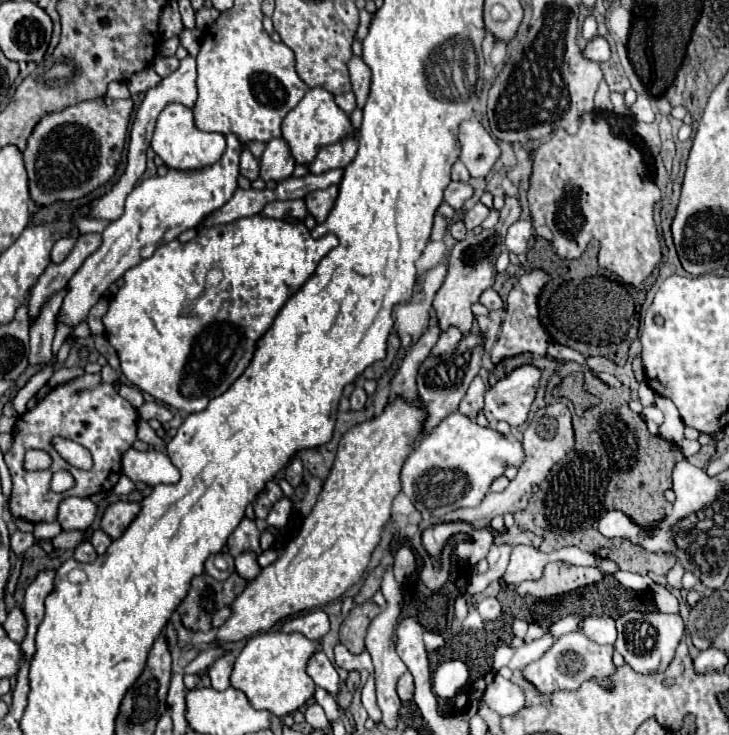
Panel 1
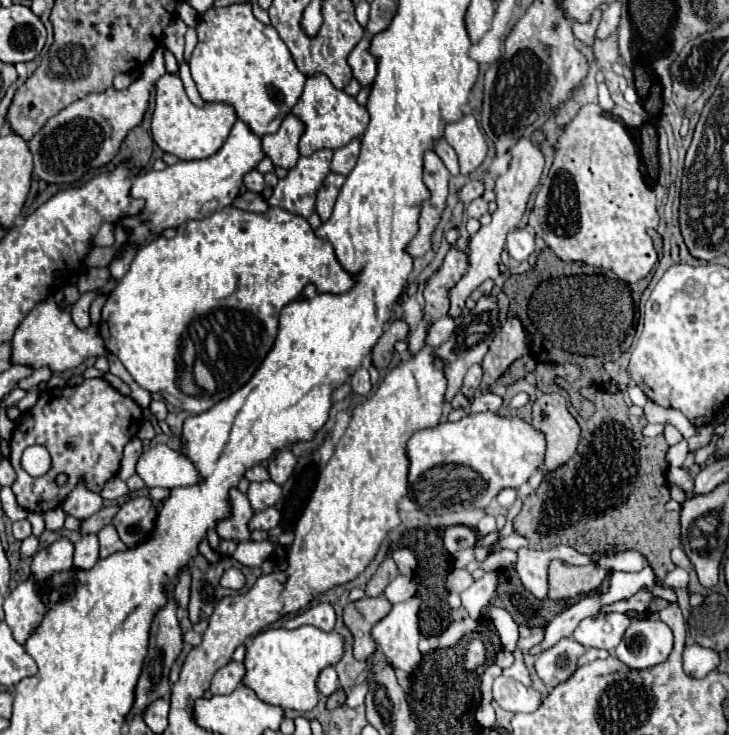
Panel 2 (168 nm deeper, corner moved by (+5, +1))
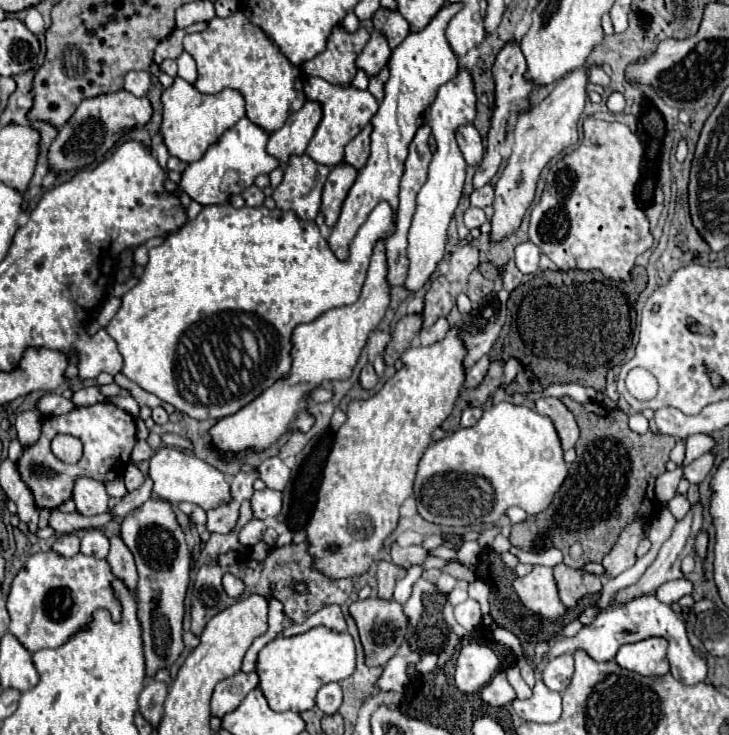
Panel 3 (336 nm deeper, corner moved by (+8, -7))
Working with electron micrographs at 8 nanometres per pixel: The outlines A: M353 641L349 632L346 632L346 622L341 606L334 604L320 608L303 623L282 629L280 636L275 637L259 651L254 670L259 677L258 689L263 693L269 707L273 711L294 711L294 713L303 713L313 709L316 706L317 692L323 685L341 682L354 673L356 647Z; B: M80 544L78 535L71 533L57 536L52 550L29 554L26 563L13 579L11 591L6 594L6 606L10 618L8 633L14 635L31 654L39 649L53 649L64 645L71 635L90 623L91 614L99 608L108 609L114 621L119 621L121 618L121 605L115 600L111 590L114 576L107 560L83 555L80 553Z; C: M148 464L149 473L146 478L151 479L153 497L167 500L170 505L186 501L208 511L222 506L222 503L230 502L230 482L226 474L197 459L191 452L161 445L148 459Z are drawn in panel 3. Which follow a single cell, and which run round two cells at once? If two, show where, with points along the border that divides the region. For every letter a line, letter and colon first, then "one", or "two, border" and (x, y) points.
A: two, border (345, 632), (317, 626), (291, 636), (281, 635)
B: two, border (52, 550), (65, 557), (74, 555), (77, 552), (79, 553)
C: one

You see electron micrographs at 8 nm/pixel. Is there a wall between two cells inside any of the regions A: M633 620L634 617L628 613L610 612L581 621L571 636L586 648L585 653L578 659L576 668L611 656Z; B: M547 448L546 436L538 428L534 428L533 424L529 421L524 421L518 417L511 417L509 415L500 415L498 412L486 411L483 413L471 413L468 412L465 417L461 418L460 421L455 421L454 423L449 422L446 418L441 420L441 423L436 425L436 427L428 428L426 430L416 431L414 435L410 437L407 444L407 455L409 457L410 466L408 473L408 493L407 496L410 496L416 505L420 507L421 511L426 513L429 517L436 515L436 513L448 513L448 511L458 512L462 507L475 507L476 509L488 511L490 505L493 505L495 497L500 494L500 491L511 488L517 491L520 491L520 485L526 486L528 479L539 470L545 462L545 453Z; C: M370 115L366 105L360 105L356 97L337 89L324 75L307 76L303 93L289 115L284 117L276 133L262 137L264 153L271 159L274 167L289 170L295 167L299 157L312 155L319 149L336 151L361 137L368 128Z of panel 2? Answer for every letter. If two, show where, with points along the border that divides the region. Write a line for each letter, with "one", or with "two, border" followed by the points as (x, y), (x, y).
A: two, border (586, 649), (595, 646), (603, 648), (610, 653)
B: one
C: two, border (291, 113), (295, 114), (304, 125), (303, 132), (298, 141), (298, 151), (301, 155)

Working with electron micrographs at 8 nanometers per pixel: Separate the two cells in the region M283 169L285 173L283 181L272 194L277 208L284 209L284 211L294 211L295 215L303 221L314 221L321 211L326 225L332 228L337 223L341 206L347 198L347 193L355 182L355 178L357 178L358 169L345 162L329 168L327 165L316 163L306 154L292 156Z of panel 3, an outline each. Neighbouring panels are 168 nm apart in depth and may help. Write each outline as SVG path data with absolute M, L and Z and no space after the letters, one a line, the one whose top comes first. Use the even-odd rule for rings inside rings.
M304 154L292 156L283 169L283 181L272 194L277 208L294 211L303 221L314 221L320 211L323 186L331 168Z
M342 162L331 168L326 182L323 186L322 201L320 211L323 212L326 225L333 227L339 218L341 206L347 198L347 193L351 189L358 169Z

